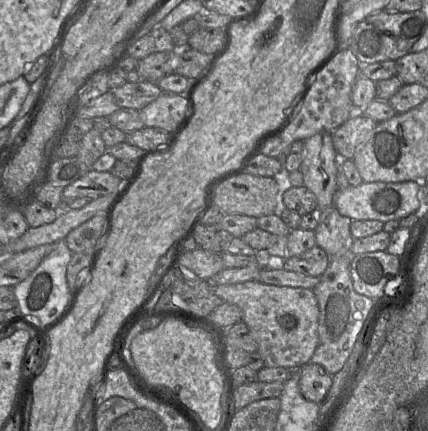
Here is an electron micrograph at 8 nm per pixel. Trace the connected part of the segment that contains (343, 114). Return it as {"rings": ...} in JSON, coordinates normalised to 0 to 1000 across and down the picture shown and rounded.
{"rings":[[[804,109],[799,118],[738,176],[713,232],[706,237],[694,265],[682,283],[661,306],[661,348],[647,364],[657,378],[657,394],[640,408],[650,425],[650,448],[645,457],[643,492],[657,503],[668,485],[661,469],[664,445],[680,434],[673,415],[678,399],[666,387],[666,374],[675,355],[675,343],[689,325],[708,325],[745,306],[778,306],[785,297],[808,283],[832,258],[822,239],[822,204],[841,174],[841,144],[827,123]]]}

